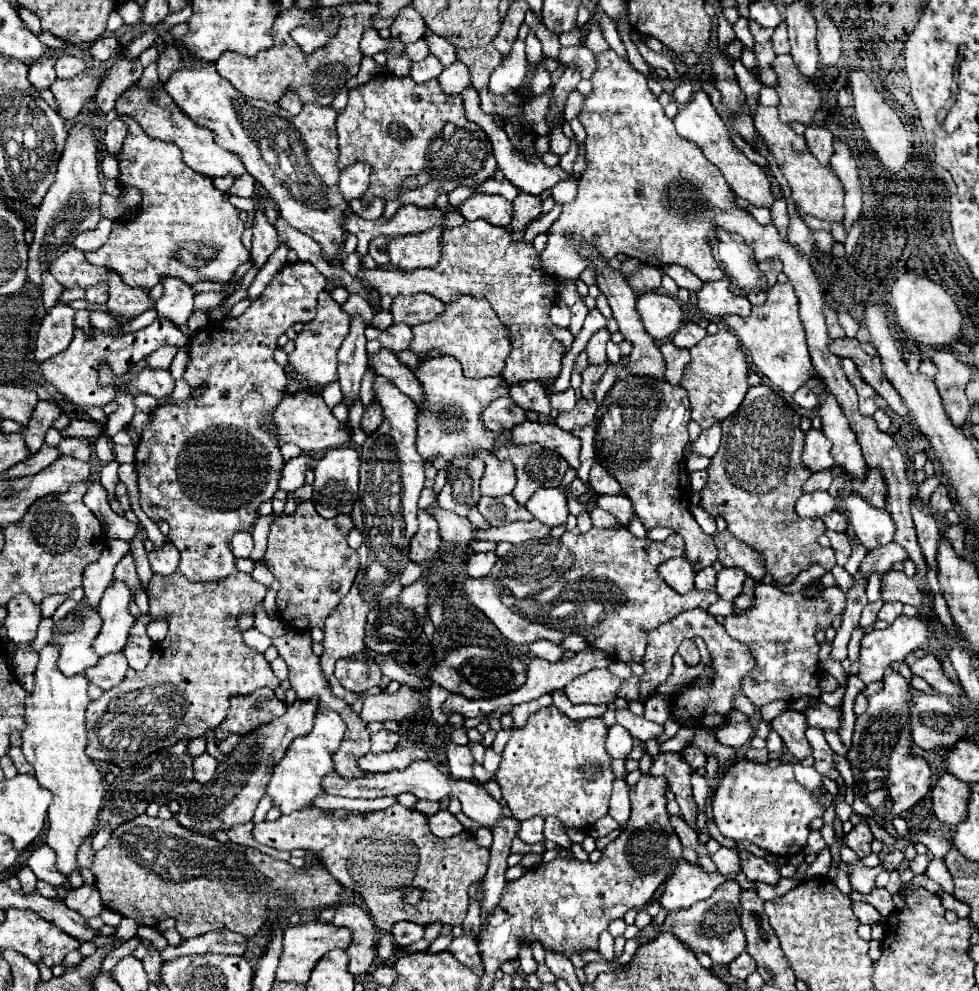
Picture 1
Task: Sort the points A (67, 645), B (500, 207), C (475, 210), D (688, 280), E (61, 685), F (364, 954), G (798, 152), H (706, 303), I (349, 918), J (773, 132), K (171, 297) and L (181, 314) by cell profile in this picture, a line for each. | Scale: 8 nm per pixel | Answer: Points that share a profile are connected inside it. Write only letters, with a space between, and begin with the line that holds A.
A
B C
D
E
F I
G J
H
K L

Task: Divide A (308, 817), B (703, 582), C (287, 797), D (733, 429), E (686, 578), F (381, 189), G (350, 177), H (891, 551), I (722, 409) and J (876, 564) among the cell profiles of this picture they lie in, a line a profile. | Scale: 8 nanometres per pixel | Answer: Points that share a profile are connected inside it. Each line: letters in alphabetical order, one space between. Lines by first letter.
A
B
C
D
E
F
G
H J
I

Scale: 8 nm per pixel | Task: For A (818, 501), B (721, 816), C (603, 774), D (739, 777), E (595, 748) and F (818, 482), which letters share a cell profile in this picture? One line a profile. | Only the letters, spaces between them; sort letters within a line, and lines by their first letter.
A
B D
C E
F

